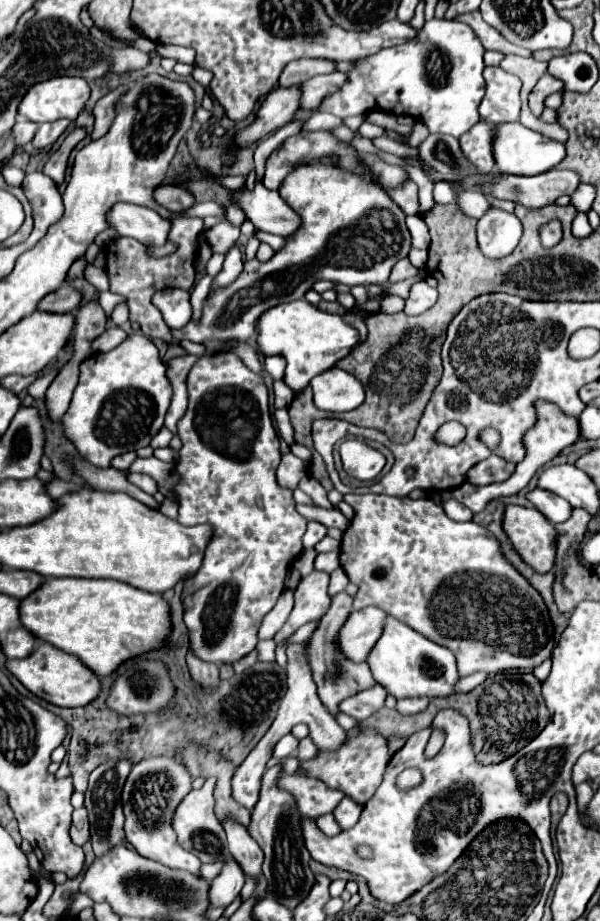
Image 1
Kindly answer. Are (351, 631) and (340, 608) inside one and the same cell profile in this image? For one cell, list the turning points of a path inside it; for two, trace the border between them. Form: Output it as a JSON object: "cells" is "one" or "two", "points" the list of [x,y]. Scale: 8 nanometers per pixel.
{"cells":"two","points":[[353,609],[348,616],[347,622],[342,624],[335,643],[338,650],[352,662],[364,663],[366,661]]}

